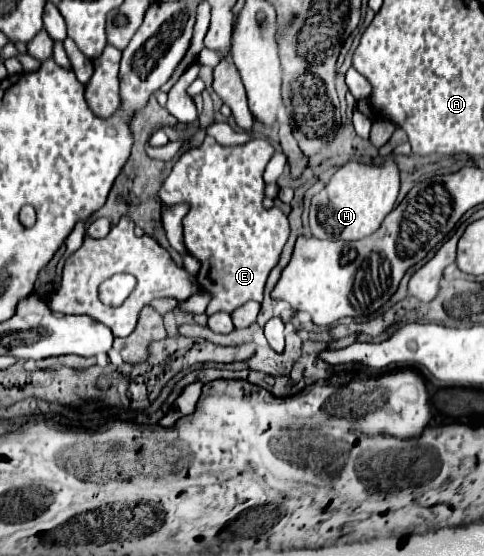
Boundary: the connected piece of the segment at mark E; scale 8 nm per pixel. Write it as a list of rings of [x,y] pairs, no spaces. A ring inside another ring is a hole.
[[[207,136],[199,148],[191,148],[179,158],[179,164],[173,166],[171,174],[161,184],[159,194],[163,202],[191,204],[191,210],[185,216],[185,246],[195,258],[199,258],[201,263],[196,277],[198,285],[201,290],[213,294],[207,308],[207,314],[211,316],[215,312],[231,314],[235,308],[239,308],[249,300],[255,300],[255,302],[263,300],[267,276],[277,266],[281,250],[291,234],[289,220],[281,209],[275,206],[271,209],[263,208],[263,196],[265,196],[263,172],[267,162],[271,160],[271,154],[273,154],[273,146],[261,138],[253,138],[251,142],[241,146],[225,148],[217,144],[215,138]]]

